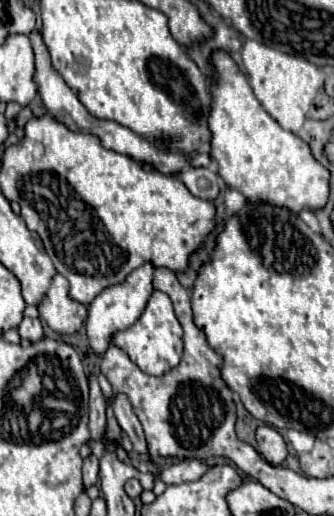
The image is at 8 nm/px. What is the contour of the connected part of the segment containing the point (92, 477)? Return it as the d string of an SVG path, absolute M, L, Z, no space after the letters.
M89 455L83 465L83 485L85 489L97 485L99 481L99 459L95 455Z

